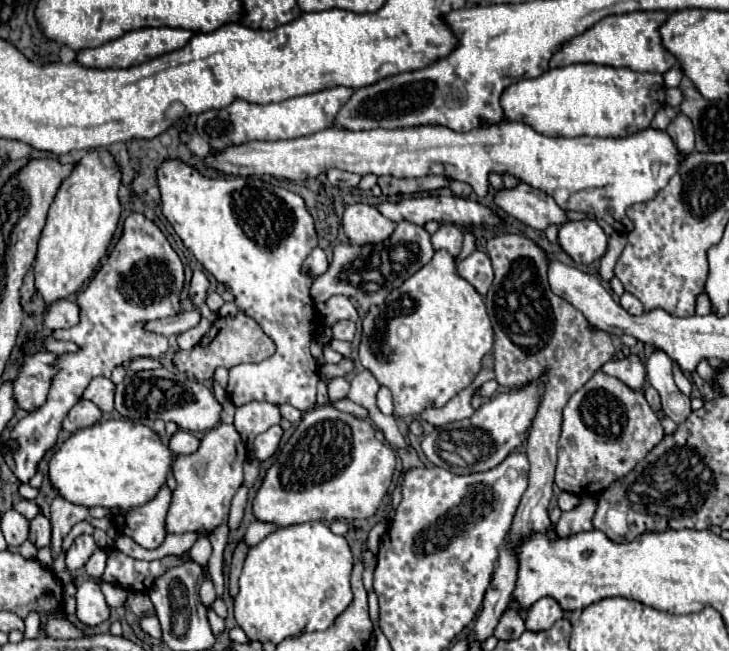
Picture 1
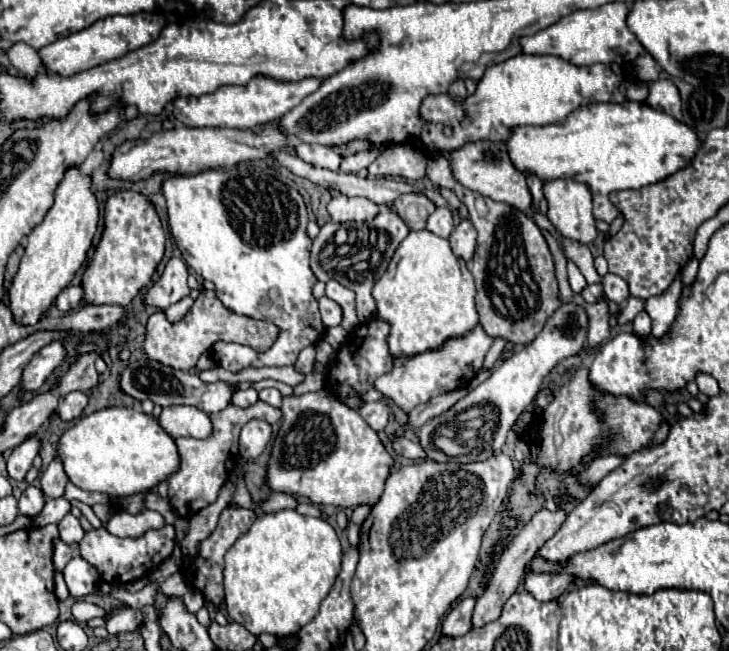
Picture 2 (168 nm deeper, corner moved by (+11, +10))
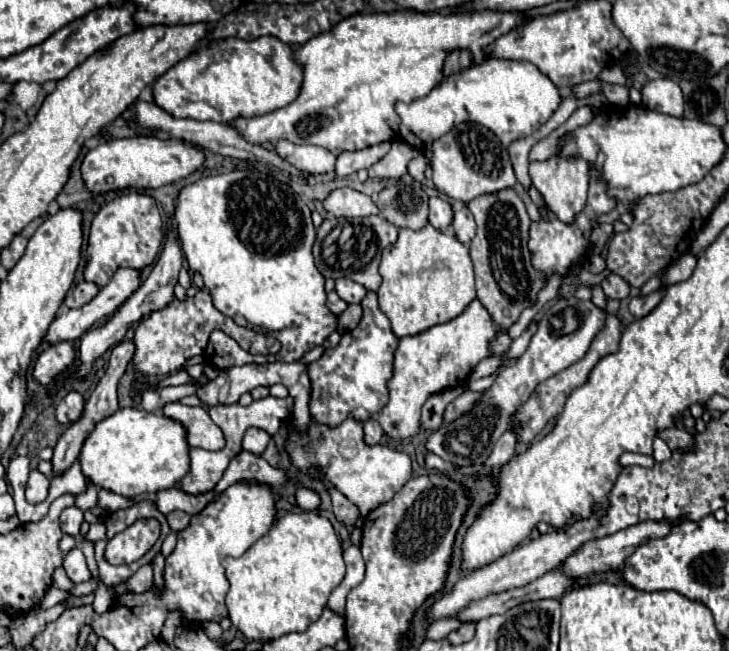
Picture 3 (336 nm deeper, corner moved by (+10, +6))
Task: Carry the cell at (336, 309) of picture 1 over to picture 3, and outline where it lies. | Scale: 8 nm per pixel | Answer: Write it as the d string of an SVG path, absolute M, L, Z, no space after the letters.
M337 279L335 281L335 291L347 303L361 303L361 299L367 293L367 289L363 285L357 285L355 281L349 281L349 279Z

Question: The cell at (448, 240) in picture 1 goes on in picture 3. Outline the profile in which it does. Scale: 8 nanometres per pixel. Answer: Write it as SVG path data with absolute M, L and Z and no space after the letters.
M443 197L429 199L429 223L441 231L451 229L453 211L451 211L451 203L447 199L443 199Z

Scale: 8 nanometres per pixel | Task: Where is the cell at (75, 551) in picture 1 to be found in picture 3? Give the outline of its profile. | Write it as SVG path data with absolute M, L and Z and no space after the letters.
M67 507L63 513L61 513L61 529L63 533L67 535L73 535L73 537L79 537L79 527L83 523L83 511L79 507Z

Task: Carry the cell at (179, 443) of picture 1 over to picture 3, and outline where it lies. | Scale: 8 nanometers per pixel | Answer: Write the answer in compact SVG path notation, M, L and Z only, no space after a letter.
M179 401L167 403L163 407L163 413L187 429L187 441L191 447L201 447L209 451L217 451L225 447L225 437L221 429L211 421L207 409L201 407L187 407Z

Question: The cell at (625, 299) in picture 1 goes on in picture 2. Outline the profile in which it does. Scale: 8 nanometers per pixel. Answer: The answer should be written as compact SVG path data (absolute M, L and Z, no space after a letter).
M608 273L608 275L604 277L604 295L606 295L610 301L614 301L614 303L624 305L626 299L630 297L630 293L628 293L628 283L626 283L622 277Z

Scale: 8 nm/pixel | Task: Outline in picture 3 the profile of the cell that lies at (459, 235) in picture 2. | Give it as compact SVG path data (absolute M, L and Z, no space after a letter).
M463 205L461 209L455 211L453 231L455 231L455 237L457 237L461 243L469 243L469 241L475 237L475 221L473 221L473 215L471 215L471 211L467 209L467 205Z

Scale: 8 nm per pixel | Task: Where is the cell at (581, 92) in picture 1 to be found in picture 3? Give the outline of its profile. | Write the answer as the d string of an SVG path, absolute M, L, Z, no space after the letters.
M489 57L483 63L473 63L461 73L453 73L441 79L425 97L411 103L397 103L395 113L401 117L399 137L419 149L431 151L431 143L445 135L455 123L475 121L491 129L507 147L511 141L521 139L537 131L557 109L561 95L549 77L527 61L507 61Z

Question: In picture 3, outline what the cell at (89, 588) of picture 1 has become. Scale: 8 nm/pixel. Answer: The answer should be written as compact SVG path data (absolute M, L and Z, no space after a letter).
M71 549L65 559L63 559L63 569L67 571L69 579L73 583L83 583L83 581L89 581L91 579L91 573L87 569L87 563L85 563L85 555L81 553L81 549Z

